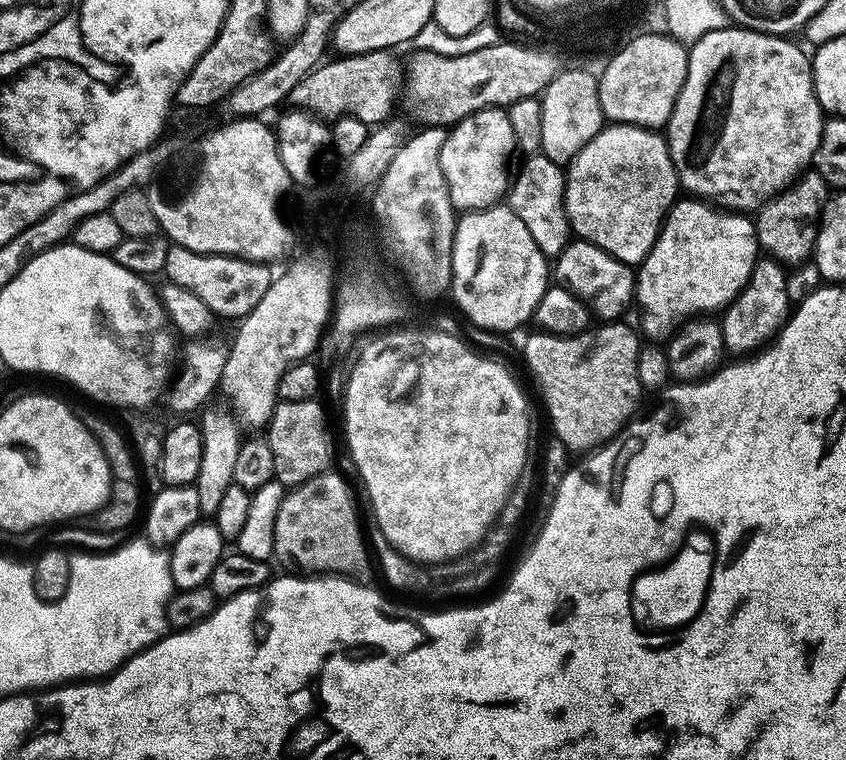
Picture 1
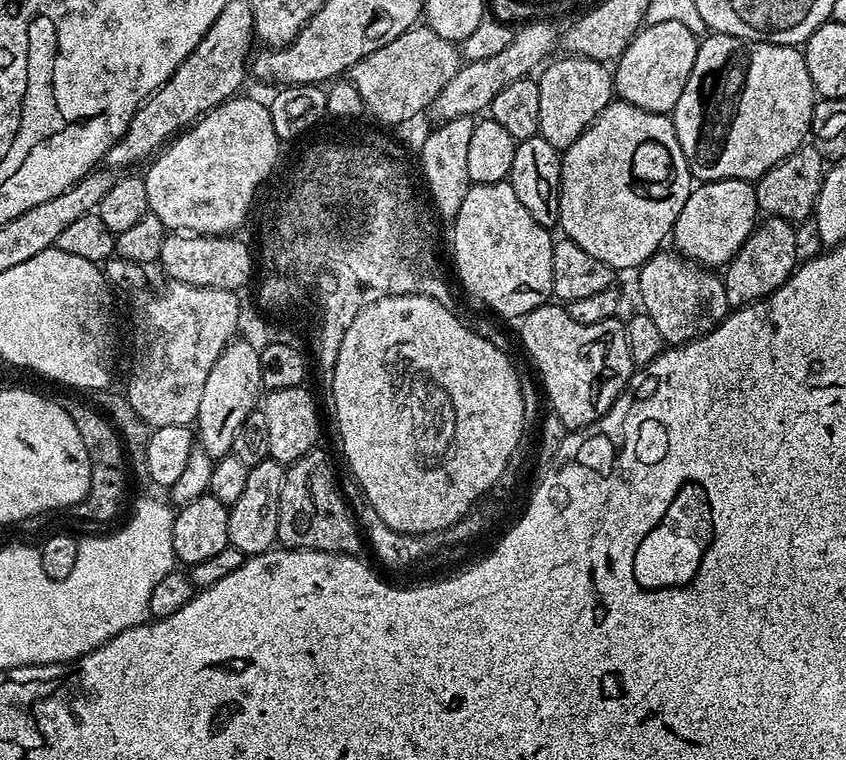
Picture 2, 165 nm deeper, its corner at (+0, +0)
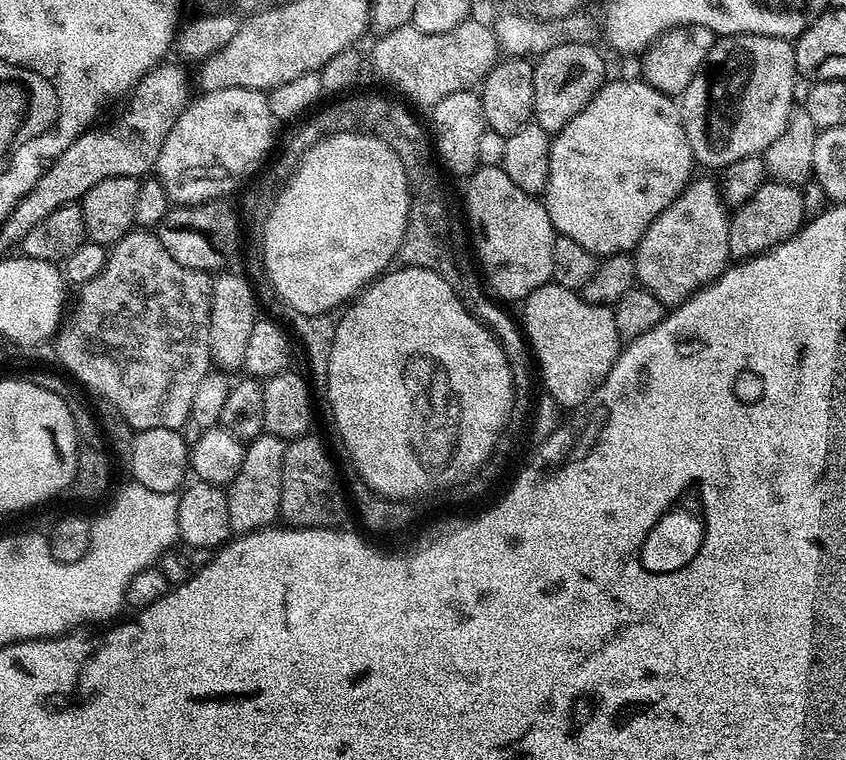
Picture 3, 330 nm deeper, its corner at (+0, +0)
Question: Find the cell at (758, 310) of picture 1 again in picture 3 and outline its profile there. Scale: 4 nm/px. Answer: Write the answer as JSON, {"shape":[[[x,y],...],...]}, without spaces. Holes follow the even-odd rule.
{"shape":[[[769,179],[745,204],[731,213],[728,221],[728,255],[733,261],[751,260],[762,252],[770,252],[795,236],[804,227],[803,194],[795,184],[779,184]]]}

